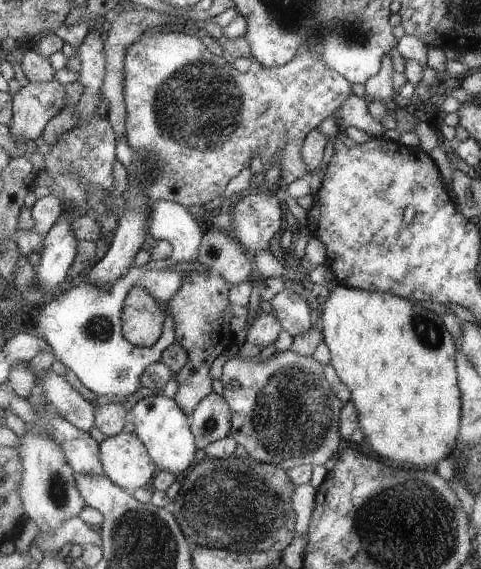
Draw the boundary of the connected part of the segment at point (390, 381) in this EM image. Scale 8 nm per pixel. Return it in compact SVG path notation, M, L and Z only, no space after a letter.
M336 284L334 289L327 292L327 300L324 302L322 308L321 320L324 342L331 354L330 364L336 368L340 380L352 390L351 401L358 408L360 426L362 426L362 430L366 434L366 442L374 448L374 452L378 452L386 460L392 460L392 462L399 462L400 464L412 464L416 468L436 467L438 462L442 462L442 460L447 458L450 459L461 435L462 392L457 370L457 344L449 328L446 328L442 317L438 316L436 312L416 304L415 301L408 300L404 296L398 296L398 294L390 294L390 292L380 292L378 290L372 292L372 290Z

